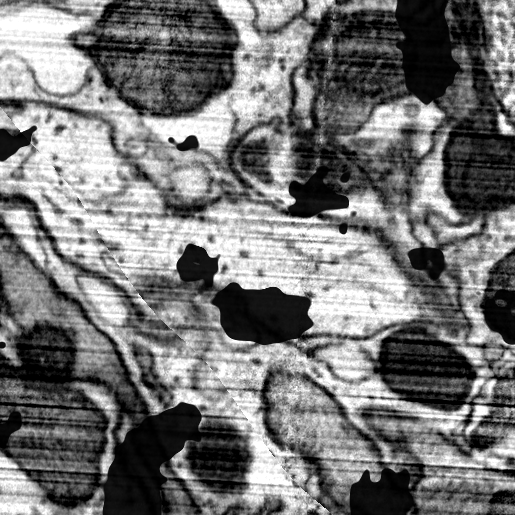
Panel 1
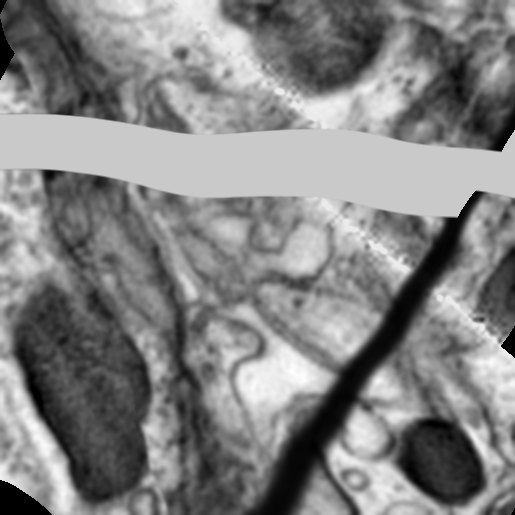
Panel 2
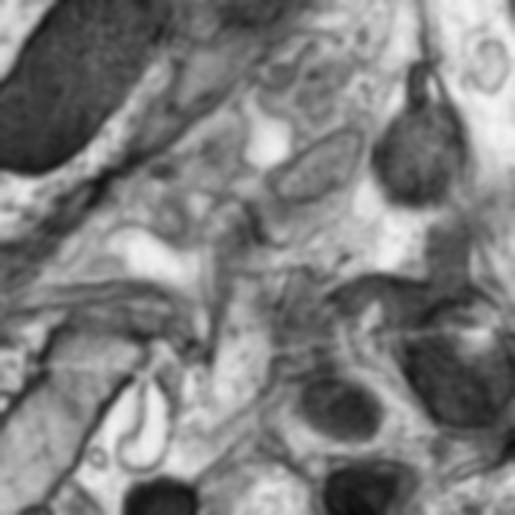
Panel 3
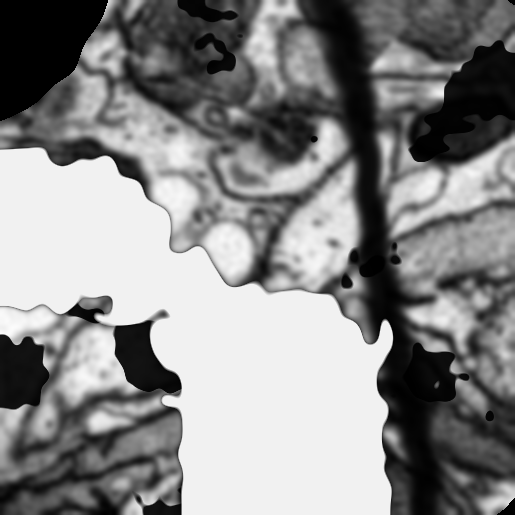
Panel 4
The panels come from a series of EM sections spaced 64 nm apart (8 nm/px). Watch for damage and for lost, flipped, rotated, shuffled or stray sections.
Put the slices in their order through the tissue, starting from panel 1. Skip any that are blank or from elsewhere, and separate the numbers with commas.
1, 4, 2, 3

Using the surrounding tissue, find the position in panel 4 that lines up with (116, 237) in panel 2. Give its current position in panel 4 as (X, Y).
(157, 427)

